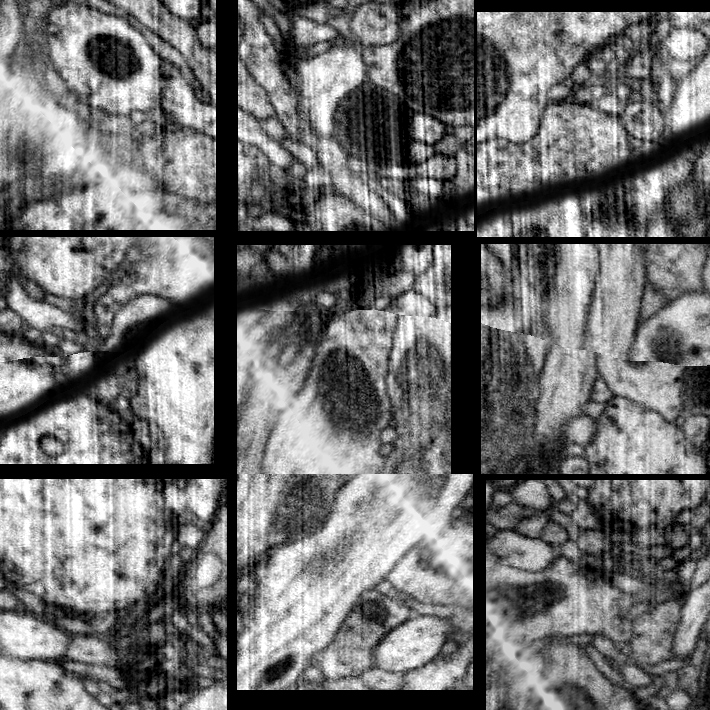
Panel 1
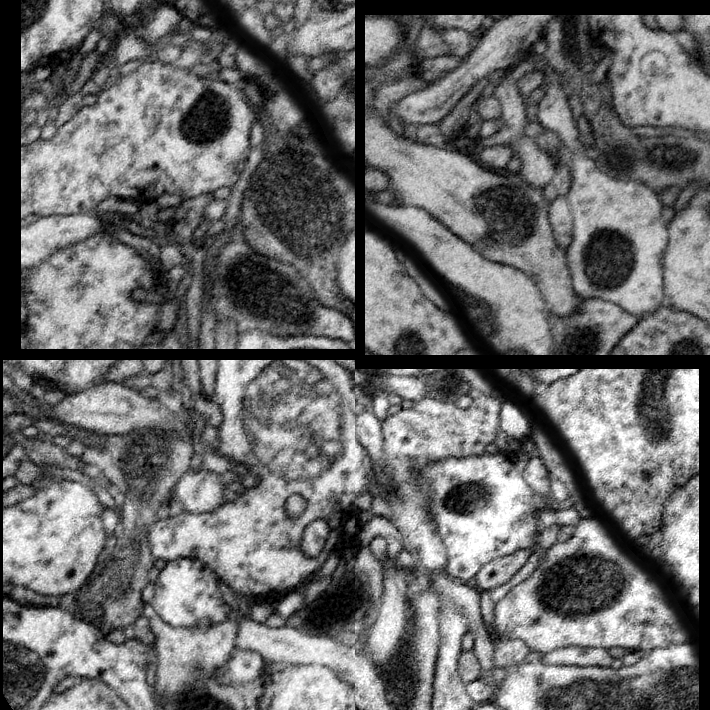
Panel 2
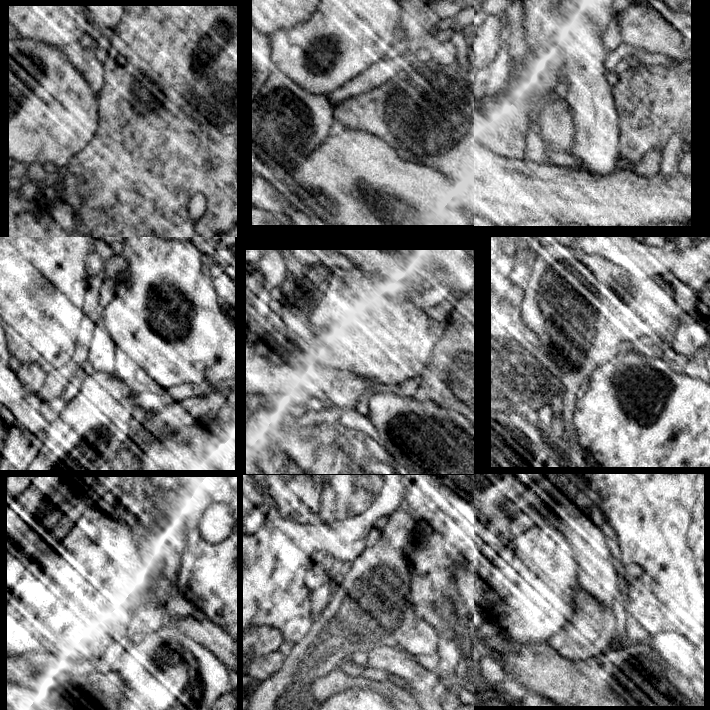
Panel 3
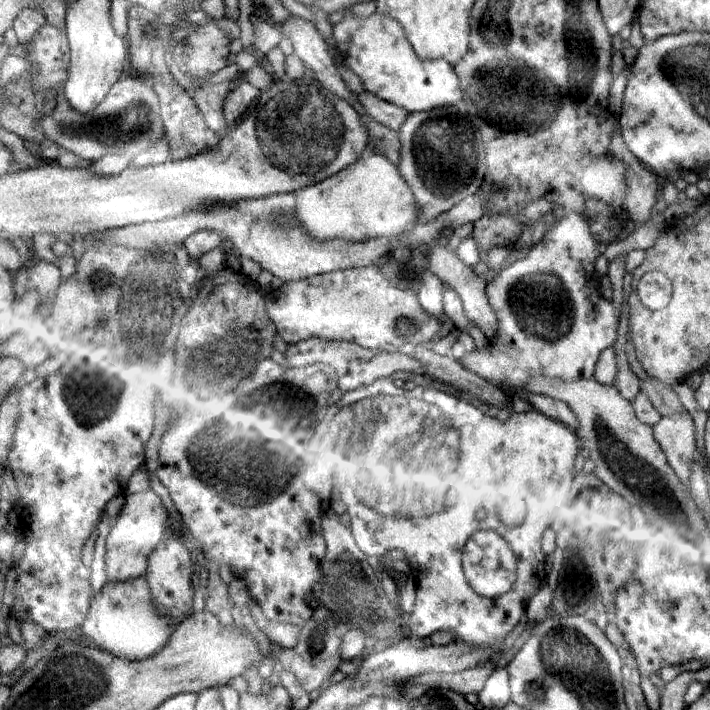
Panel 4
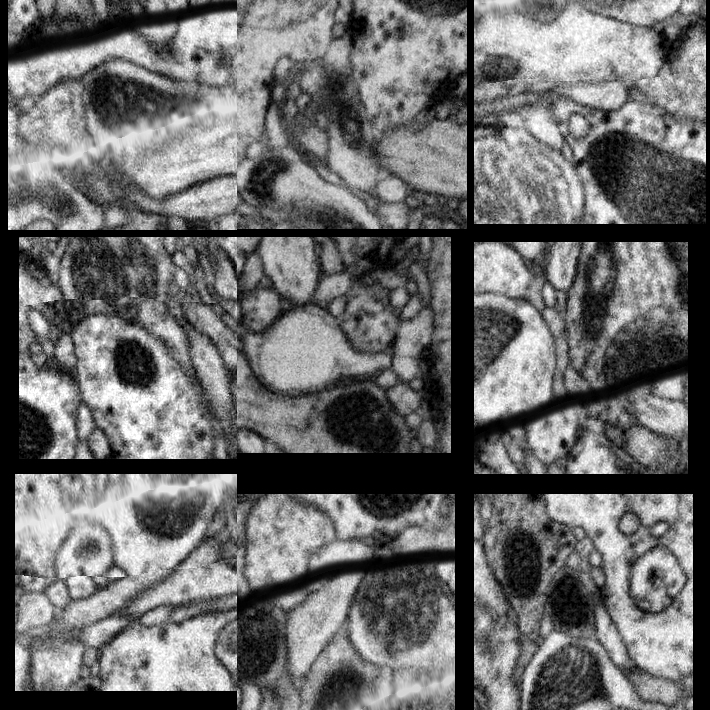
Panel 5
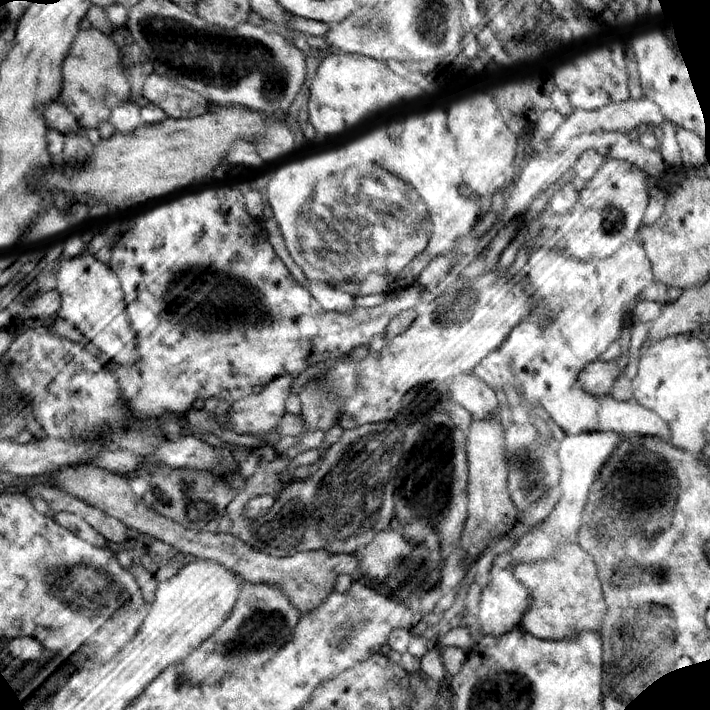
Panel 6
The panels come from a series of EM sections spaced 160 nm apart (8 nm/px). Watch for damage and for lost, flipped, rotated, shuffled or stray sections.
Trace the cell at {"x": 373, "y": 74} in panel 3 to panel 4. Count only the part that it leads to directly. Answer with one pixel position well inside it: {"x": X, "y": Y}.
{"x": 392, "y": 116}

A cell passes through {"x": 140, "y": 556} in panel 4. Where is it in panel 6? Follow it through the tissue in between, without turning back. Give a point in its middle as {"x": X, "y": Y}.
{"x": 91, "y": 291}

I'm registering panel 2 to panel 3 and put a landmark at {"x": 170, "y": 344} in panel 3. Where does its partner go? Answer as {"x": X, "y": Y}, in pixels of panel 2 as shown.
{"x": 462, "y": 516}

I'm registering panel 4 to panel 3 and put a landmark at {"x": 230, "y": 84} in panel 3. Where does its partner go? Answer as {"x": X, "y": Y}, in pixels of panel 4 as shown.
{"x": 484, "y": 84}

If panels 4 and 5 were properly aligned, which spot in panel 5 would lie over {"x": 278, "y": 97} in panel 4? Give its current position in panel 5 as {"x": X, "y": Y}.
{"x": 423, "y": 573}

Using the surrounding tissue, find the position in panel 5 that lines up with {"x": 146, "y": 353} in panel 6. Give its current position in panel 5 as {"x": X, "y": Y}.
{"x": 57, "y": 413}

